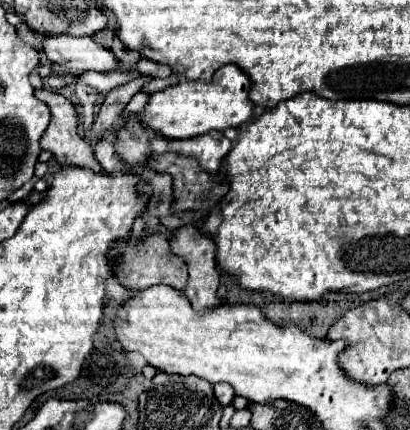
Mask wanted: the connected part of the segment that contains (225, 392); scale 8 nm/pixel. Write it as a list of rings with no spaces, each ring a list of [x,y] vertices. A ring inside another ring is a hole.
[[[215,383],[213,391],[215,391],[215,397],[217,397],[217,401],[221,405],[229,405],[233,401],[233,397],[235,397],[235,391],[233,391],[233,387],[229,383]]]

